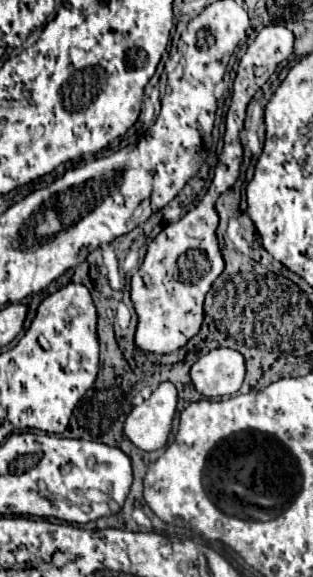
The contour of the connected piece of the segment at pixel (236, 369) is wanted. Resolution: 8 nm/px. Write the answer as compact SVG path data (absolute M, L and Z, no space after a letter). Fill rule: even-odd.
M217 348L191 366L195 390L207 398L235 394L245 376L245 360L237 350Z

